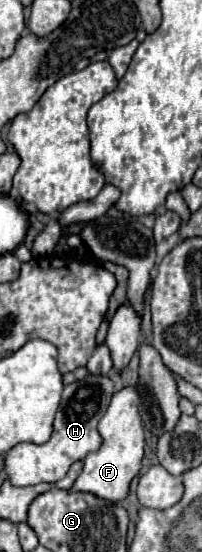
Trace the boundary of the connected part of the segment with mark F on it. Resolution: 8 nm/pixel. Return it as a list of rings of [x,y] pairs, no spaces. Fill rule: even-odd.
[[[125,387],[113,395],[111,405],[103,415],[103,419],[99,421],[97,429],[101,435],[101,447],[83,459],[83,471],[69,491],[91,493],[99,499],[117,503],[127,497],[129,483],[139,473],[141,461],[143,461],[145,433],[143,433],[143,423],[139,415],[139,395],[133,387]]]

